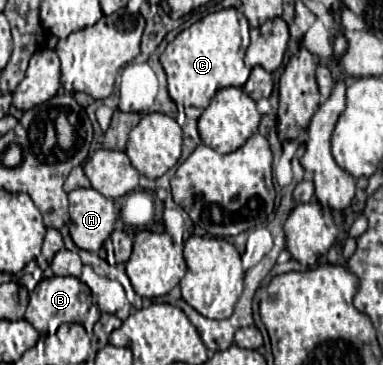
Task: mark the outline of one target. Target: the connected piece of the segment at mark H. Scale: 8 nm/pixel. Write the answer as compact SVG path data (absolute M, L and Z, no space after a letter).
M74 189L72 193L68 193L68 203L70 203L70 235L72 235L72 241L76 243L78 249L98 251L104 245L104 241L110 237L110 233L114 231L114 223L118 217L114 201L110 197L104 197L96 189Z

